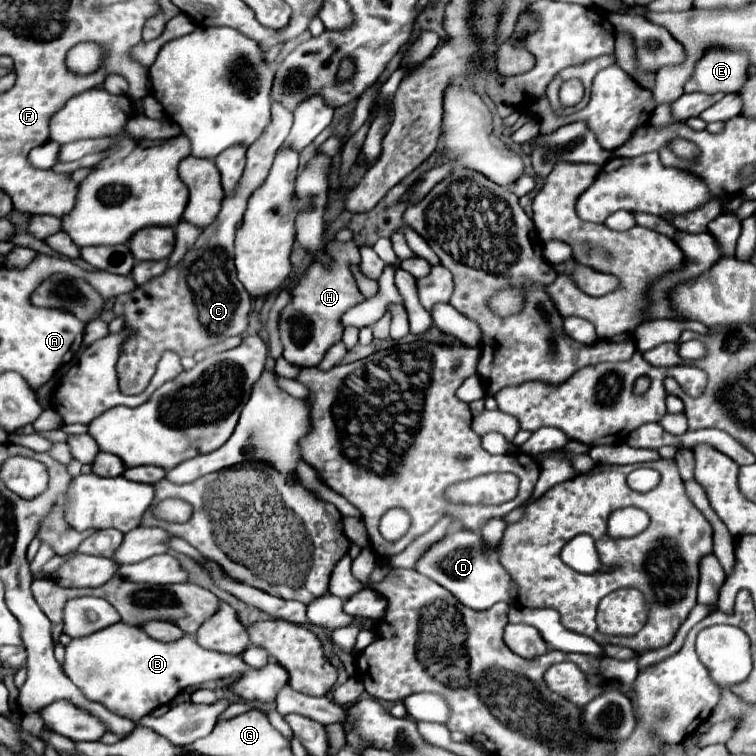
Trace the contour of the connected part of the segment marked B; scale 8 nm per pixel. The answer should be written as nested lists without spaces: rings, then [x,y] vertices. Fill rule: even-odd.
[[[123,622],[107,626],[91,636],[71,640],[65,648],[63,672],[89,700],[133,720],[169,704],[185,688],[207,680],[241,676],[231,686],[235,696],[261,704],[273,702],[275,694],[283,688],[283,682],[287,682],[287,670],[279,664],[267,664],[261,670],[253,670],[241,660],[241,656],[203,649],[197,644],[195,634],[185,634],[177,642],[163,643],[149,637],[141,628]]]

